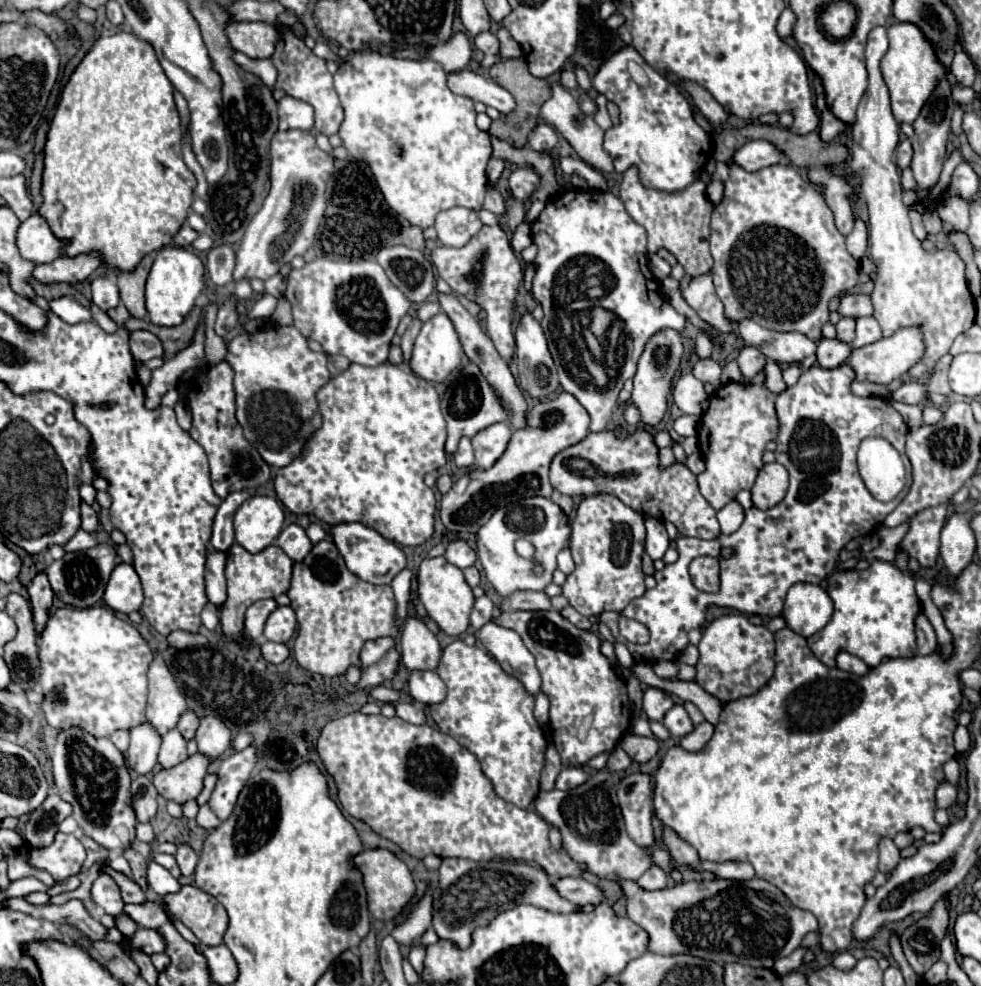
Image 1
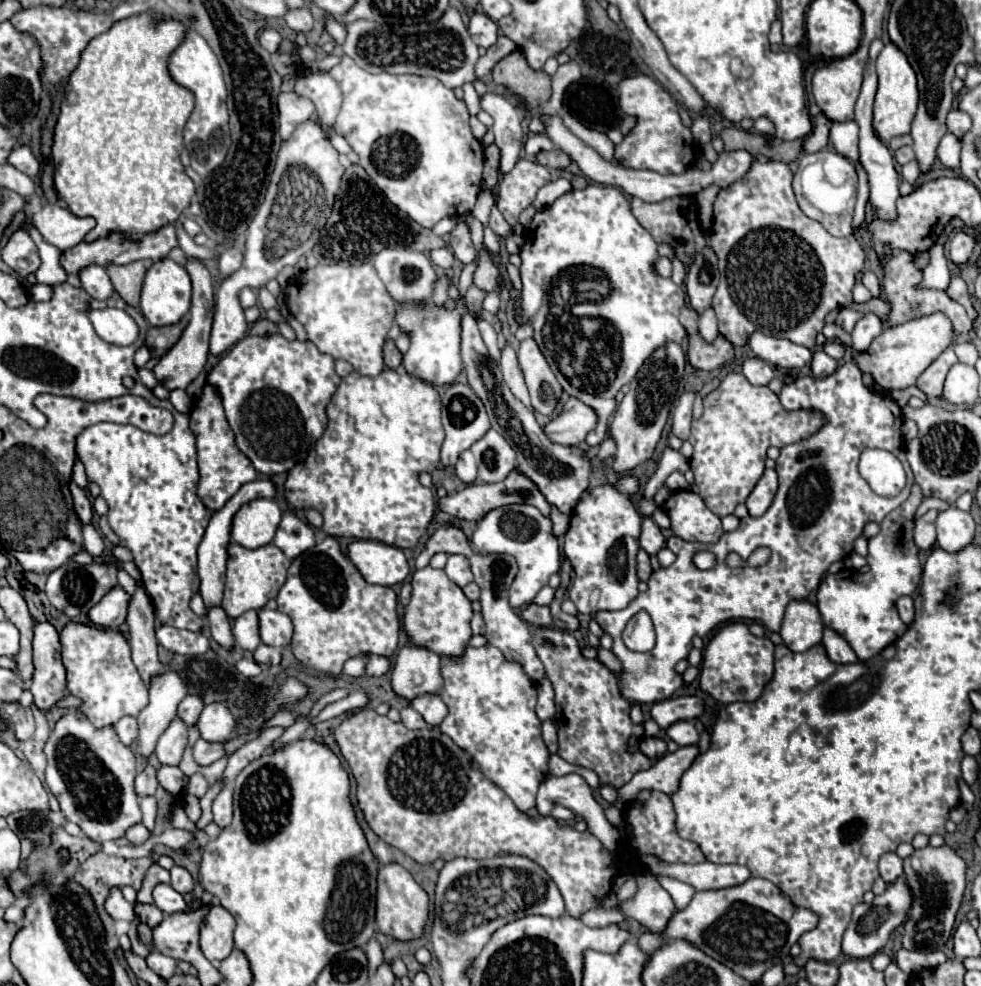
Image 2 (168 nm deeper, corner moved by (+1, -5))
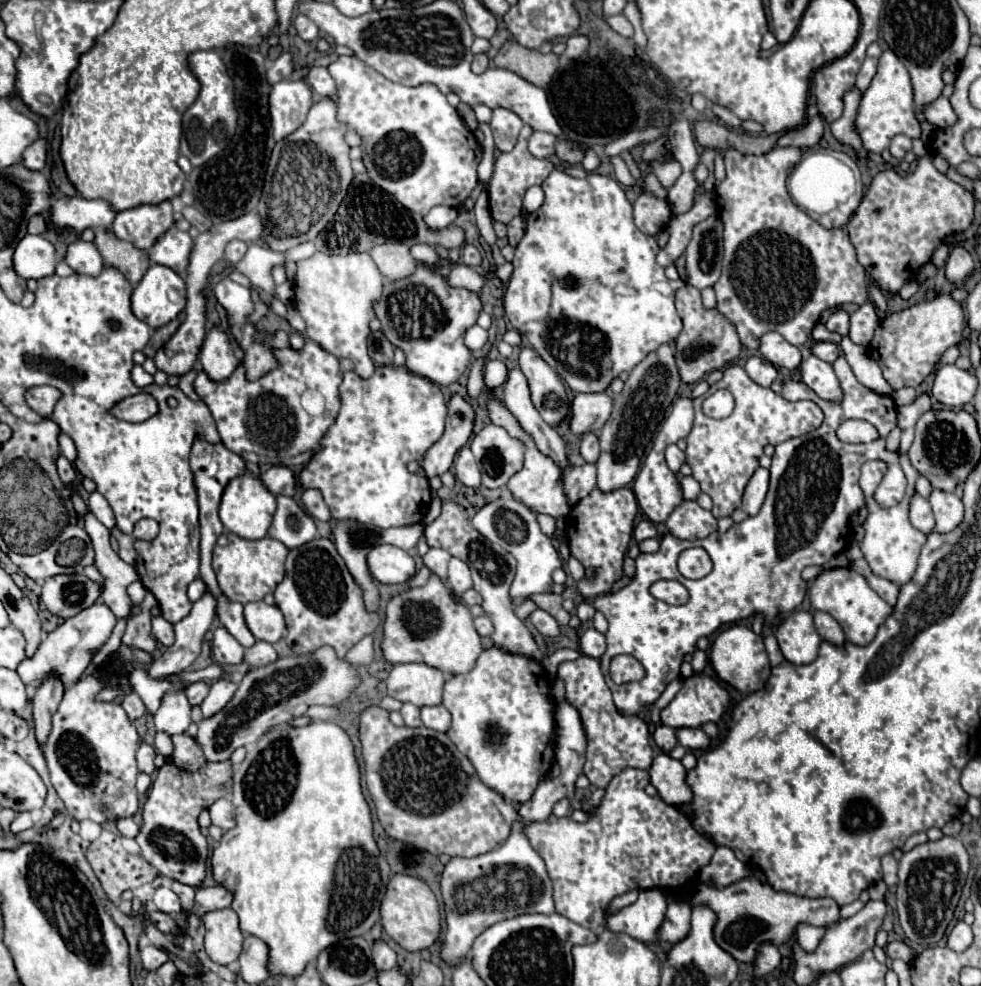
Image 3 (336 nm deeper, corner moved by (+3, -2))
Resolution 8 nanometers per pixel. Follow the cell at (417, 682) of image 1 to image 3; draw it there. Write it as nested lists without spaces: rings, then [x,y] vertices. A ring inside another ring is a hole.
[[[443,705],[421,707],[421,721],[425,727],[435,731],[447,731],[451,725],[451,715]]]

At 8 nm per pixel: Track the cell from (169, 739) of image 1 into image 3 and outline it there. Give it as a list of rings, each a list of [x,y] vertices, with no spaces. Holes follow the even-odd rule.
[[[167,693],[159,711],[155,713],[155,729],[167,733],[169,737],[181,735],[191,723],[191,705],[185,693]]]

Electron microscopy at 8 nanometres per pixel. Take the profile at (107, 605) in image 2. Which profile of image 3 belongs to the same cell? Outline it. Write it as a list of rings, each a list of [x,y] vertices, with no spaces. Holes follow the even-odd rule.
[[[101,601],[93,603],[93,607],[87,607],[85,611],[67,619],[55,631],[51,631],[43,639],[43,643],[39,645],[37,653],[31,659],[23,659],[19,663],[19,667],[17,667],[19,677],[25,683],[37,687],[45,679],[45,675],[49,675],[51,671],[57,671],[57,675],[65,683],[65,687],[73,685],[83,675],[83,671],[87,669],[87,665],[91,661],[91,653],[95,649],[99,649],[101,645],[105,645],[105,641],[109,639],[115,623],[117,623],[117,617],[113,615],[113,611],[109,611],[109,607],[105,603],[101,603]]]

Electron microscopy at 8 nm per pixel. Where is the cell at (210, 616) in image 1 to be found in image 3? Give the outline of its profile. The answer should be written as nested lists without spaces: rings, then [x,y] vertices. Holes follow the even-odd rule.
[[[197,578],[187,588],[187,596],[191,602],[200,599],[206,591],[206,584],[202,579]]]

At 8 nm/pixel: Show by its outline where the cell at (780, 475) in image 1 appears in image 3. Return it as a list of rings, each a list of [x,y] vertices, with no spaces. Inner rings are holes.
[[[759,467],[751,481],[747,483],[745,487],[745,495],[743,495],[743,511],[747,515],[757,515],[763,501],[765,501],[765,495],[767,495],[767,487],[769,487],[769,469],[765,467]]]

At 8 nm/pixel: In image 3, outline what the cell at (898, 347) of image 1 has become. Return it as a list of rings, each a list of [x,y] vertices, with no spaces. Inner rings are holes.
[[[937,295],[933,301],[921,301],[903,311],[891,313],[889,317],[885,317],[881,321],[881,333],[879,333],[879,341],[877,341],[877,365],[881,367],[885,381],[895,391],[903,389],[903,387],[917,387],[925,377],[931,375],[941,353],[951,345],[959,345],[959,341],[963,337],[963,329],[965,329],[965,319],[963,319],[961,303],[953,301],[949,295]]]

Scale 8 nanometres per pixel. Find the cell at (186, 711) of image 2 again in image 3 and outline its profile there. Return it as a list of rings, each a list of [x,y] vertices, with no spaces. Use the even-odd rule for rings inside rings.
[[[197,681],[197,683],[191,683],[187,689],[185,689],[185,695],[189,699],[189,705],[195,707],[195,705],[201,705],[203,699],[207,697],[209,693],[209,687],[203,683],[203,681]]]

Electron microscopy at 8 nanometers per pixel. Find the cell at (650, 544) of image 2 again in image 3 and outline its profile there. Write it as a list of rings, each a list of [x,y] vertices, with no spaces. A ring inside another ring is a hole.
[[[641,521],[641,523],[635,527],[633,535],[635,535],[637,543],[641,543],[641,541],[645,541],[645,539],[655,537],[655,535],[657,535],[657,531],[655,531],[655,525],[653,525],[651,521]]]

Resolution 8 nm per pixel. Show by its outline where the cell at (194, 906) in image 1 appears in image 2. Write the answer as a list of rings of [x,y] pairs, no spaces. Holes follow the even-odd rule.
[[[201,926],[201,950],[207,960],[221,962],[231,954],[233,930],[235,926]]]

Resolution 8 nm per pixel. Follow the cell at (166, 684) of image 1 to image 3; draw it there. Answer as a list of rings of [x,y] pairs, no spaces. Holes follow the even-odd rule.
[[[91,513],[85,517],[85,531],[89,533],[95,547],[95,567],[105,579],[105,589],[101,593],[101,601],[109,605],[109,609],[119,619],[133,617],[133,601],[127,593],[127,587],[139,579],[133,565],[127,565],[117,551],[113,551],[109,543],[109,529],[99,523]]]

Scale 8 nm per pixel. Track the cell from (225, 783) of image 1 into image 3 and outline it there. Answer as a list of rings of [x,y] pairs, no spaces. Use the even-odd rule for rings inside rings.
[[[227,797],[217,799],[217,801],[209,807],[209,813],[211,813],[211,823],[217,825],[217,827],[221,827],[223,831],[229,831],[231,827],[235,827],[233,803],[231,803]]]

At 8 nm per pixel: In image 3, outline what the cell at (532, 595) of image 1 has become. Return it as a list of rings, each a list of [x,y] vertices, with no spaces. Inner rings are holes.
[[[535,609],[529,619],[531,619],[533,627],[535,627],[541,635],[547,635],[547,637],[557,637],[557,635],[559,635],[559,625],[557,625],[557,621],[555,621],[547,611]]]

